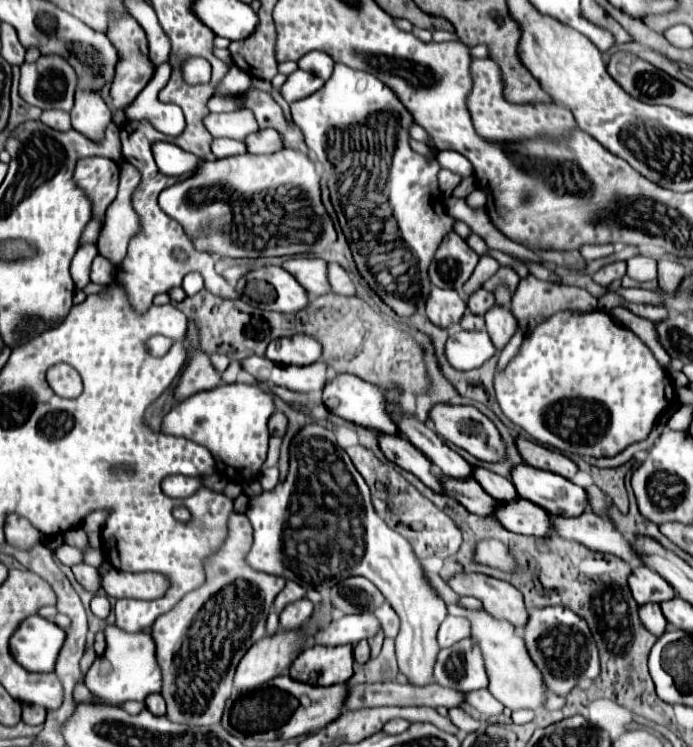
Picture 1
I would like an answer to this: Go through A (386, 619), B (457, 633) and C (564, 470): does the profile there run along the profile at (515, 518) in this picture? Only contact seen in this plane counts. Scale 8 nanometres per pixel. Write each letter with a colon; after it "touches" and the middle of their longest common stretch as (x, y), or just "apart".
A: apart
B: apart
C: apart

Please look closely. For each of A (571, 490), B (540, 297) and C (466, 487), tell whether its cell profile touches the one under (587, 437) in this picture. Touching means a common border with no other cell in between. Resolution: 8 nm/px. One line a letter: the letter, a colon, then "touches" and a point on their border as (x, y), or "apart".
A: apart
B: touches (557, 312)
C: apart

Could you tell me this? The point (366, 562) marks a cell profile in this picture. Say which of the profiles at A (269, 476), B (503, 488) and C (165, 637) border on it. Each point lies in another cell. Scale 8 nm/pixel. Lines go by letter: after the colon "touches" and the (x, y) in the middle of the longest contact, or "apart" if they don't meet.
A: touches (273, 488)
B: apart
C: touches (248, 551)

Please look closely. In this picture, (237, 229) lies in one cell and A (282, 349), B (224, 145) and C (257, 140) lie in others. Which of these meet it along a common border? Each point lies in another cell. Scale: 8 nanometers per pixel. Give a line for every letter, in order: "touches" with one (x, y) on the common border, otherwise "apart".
A: apart
B: touches (232, 155)
C: touches (265, 153)

